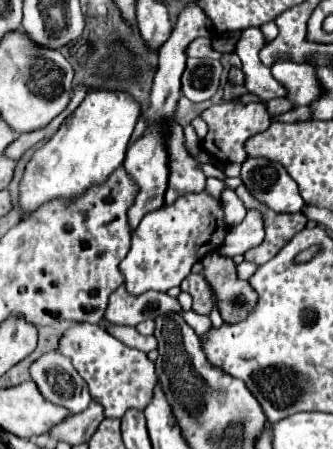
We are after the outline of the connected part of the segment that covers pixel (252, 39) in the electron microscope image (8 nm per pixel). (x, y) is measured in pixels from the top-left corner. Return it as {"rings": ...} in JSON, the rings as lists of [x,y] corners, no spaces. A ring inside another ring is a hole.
{"rings":[[[248,28],[242,32],[238,44],[236,44],[236,54],[242,56],[242,62],[256,62],[260,48],[266,44],[260,28]]]}

